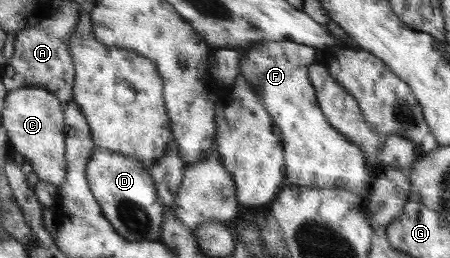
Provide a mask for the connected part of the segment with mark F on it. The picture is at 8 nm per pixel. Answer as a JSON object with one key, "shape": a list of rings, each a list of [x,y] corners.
{"shape":[[[256,41],[244,48],[240,71],[262,98],[266,112],[281,129],[284,139],[287,185],[342,187],[360,198],[371,195],[374,183],[366,170],[367,159],[357,145],[331,126],[318,105],[315,89],[309,80],[309,65],[315,63],[316,48],[294,41]]]}

